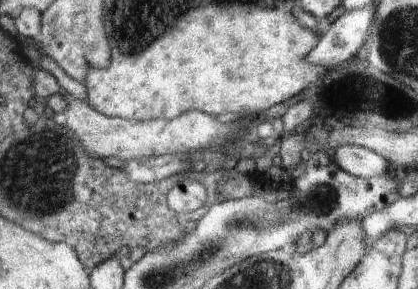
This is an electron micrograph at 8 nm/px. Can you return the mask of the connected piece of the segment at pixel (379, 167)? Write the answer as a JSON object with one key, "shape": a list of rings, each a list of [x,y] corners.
{"shape":[[[344,144],[337,147],[331,157],[340,169],[353,174],[353,177],[368,179],[384,173],[388,167],[388,162],[381,154],[357,145]]]}

